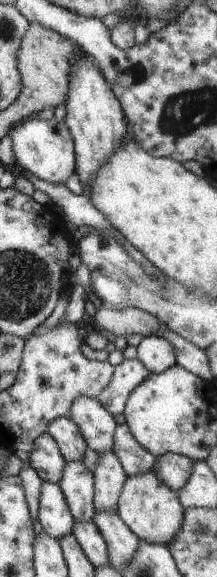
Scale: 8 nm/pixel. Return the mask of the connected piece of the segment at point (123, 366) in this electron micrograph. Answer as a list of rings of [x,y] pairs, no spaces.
[[[124,359],[114,366],[109,386],[103,388],[96,399],[113,416],[123,414],[129,395],[149,375],[150,372],[139,359]]]

